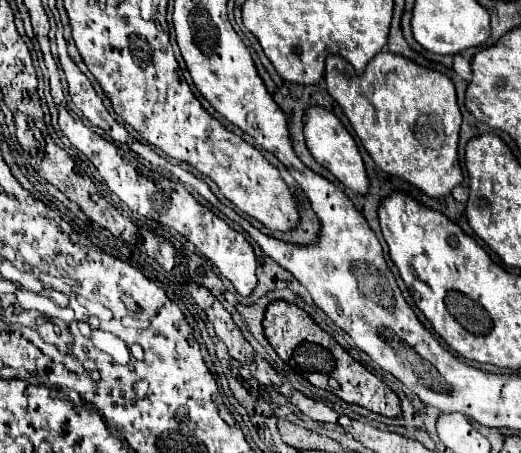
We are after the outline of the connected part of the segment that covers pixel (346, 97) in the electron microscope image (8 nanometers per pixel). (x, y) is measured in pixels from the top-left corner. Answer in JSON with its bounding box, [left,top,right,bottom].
[324,51,464,197]

